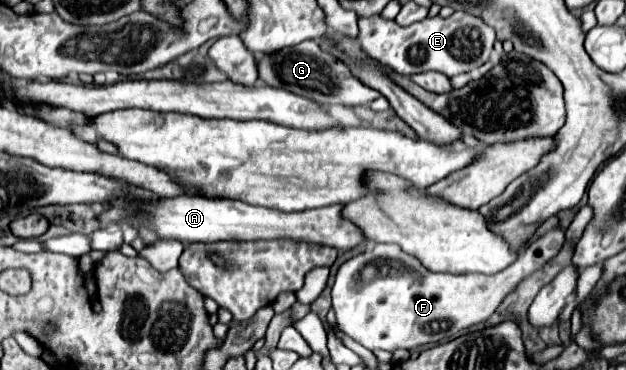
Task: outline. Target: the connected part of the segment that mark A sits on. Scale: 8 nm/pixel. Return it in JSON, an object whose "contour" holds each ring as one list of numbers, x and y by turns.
{"contour":[[181,194,175,198,165,198,157,206,139,206,139,210,149,210,157,214,157,230,163,238,181,238,185,242,259,242,259,240,293,240,311,242,321,246,331,246,337,250,353,250,365,242,363,230,343,216,343,204,333,204,303,212,281,212,259,206,249,206,237,200,223,198,201,198]]}

